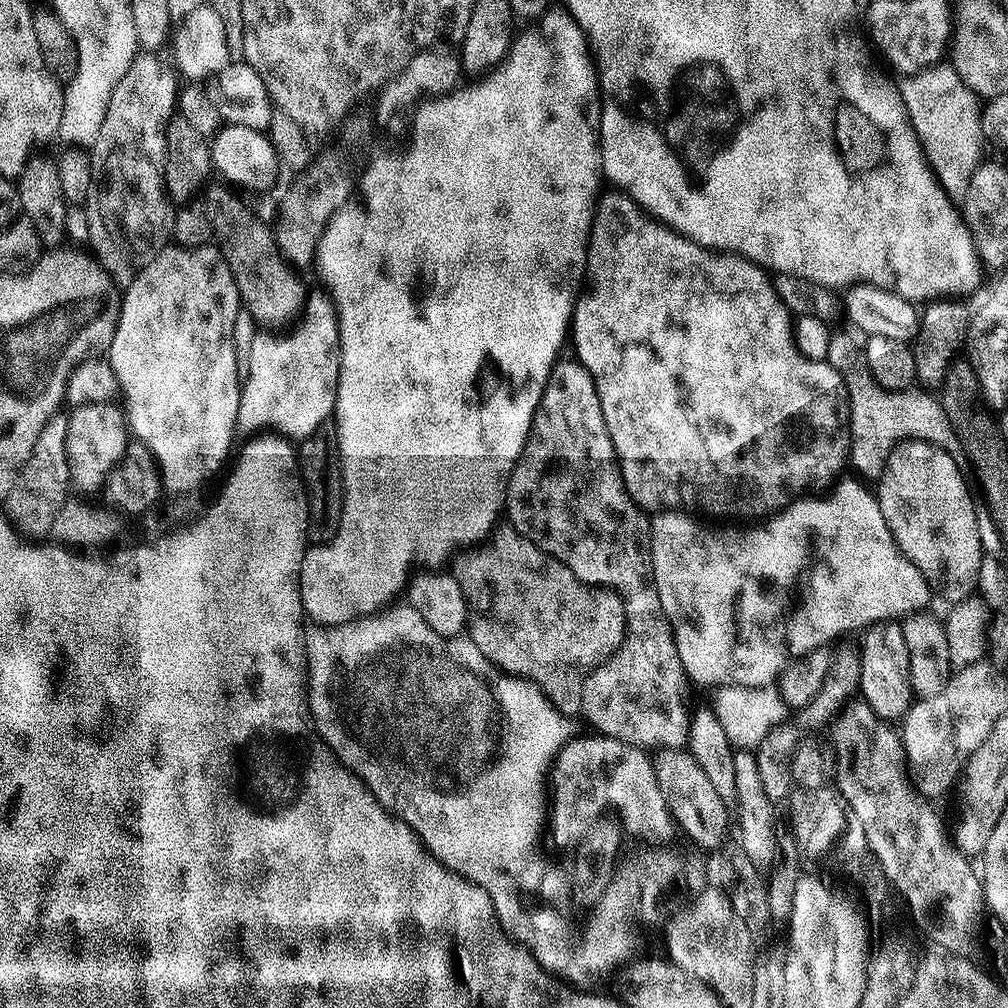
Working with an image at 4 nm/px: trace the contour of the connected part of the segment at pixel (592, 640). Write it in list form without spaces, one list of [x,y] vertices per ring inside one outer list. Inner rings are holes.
[[[507,522],[501,523],[491,533],[487,542],[481,543],[475,550],[464,555],[459,557],[459,559],[461,558],[460,565],[454,569],[454,575],[458,586],[461,587],[462,594],[467,600],[467,608],[470,613],[470,630],[472,628],[470,638],[476,644],[476,651],[481,652],[501,672],[509,676],[532,681],[533,684],[542,689],[548,701],[559,712],[563,712],[569,718],[575,717],[582,706],[582,686],[586,682],[586,678],[599,664],[605,664],[619,650],[620,644],[624,640],[624,603],[620,601],[620,595],[610,588],[584,584],[562,562],[558,562],[553,556],[548,556],[541,548],[534,546],[534,542],[530,542],[519,530],[513,528]]]

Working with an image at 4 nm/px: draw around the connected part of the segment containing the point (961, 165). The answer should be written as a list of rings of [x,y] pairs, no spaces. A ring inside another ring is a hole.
[[[948,62],[931,64],[913,76],[903,77],[898,87],[904,108],[918,134],[918,142],[936,181],[952,201],[963,201],[970,186],[970,178],[974,178],[974,170],[978,170],[985,159],[986,137],[980,125],[981,97],[972,92],[970,86],[962,82],[962,78],[958,78]]]

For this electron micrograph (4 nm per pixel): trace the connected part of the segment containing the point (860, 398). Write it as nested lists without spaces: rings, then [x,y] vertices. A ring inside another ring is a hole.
[[[855,368],[845,375],[848,405],[851,412],[849,461],[852,466],[872,480],[879,479],[885,460],[902,440],[928,441],[961,459],[963,448],[945,408],[936,399],[915,389],[886,391],[866,368]]]

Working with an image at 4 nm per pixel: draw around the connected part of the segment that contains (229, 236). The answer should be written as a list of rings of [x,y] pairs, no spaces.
[[[209,183],[202,193],[202,211],[208,218],[214,240],[216,236],[215,247],[230,266],[230,274],[234,274],[243,311],[247,315],[249,312],[265,329],[283,329],[303,313],[306,287],[296,277],[293,265],[281,255],[277,233],[256,218],[231,187],[220,184]]]

